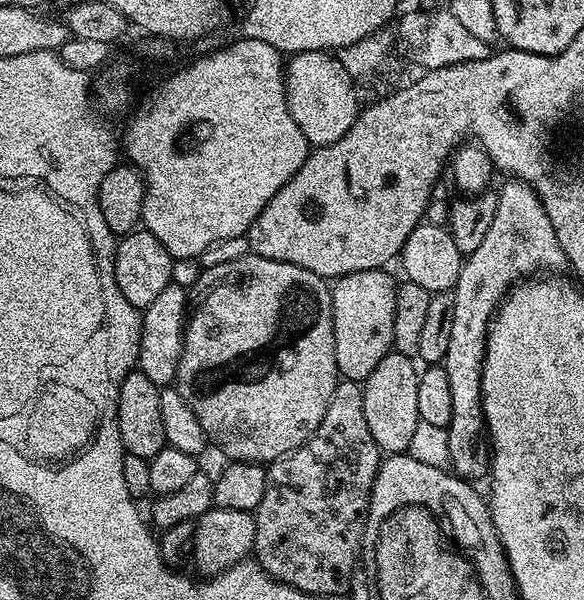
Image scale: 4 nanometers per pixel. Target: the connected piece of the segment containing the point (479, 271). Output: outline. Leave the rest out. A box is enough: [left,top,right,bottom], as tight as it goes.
[445,180,568,480]

